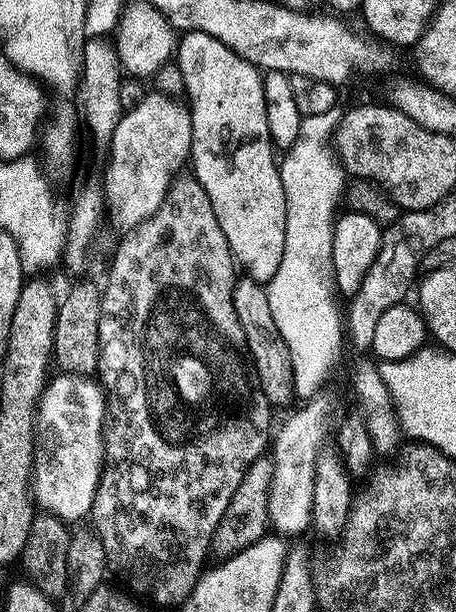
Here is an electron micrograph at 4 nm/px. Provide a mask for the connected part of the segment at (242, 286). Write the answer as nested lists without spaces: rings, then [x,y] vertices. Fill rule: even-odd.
[[[237,279],[234,310],[238,314],[238,322],[242,322],[242,330],[246,334],[248,343],[248,354],[254,361],[254,376],[258,381],[258,387],[264,391],[264,397],[272,406],[290,403],[291,400],[294,400],[292,359],[282,334],[278,334],[278,325],[274,322],[274,314],[270,314],[270,298],[267,287],[256,283],[255,280]]]

